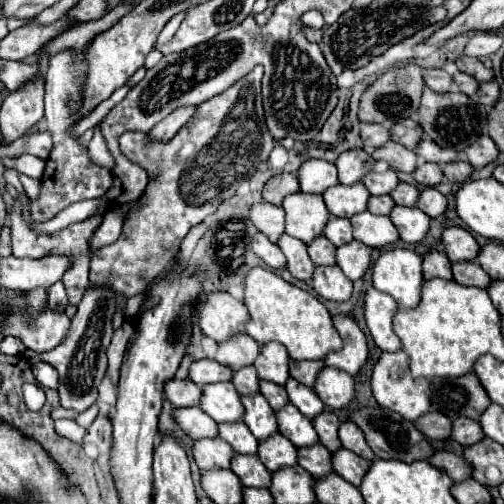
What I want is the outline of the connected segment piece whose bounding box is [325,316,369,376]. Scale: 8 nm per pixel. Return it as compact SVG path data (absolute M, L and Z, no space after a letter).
M333 316L333 324L337 332L343 338L343 350L341 352L331 352L325 358L327 366L339 368L351 376L357 376L363 364L367 362L369 348L367 348L367 338L361 332L361 328L355 324L353 318L347 316Z

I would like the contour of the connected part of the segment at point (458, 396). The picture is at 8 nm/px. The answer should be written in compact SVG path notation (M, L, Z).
M467 374L463 378L433 378L431 402L435 410L447 414L451 420L459 416L479 420L491 404L475 374Z

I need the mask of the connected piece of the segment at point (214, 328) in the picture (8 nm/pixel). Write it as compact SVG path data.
M213 292L201 306L199 326L205 336L213 338L215 342L225 342L239 332L245 332L249 318L249 310L243 306L243 302L235 300L227 292Z

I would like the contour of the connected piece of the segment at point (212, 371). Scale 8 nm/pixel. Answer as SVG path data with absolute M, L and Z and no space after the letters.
M197 360L189 368L189 378L197 386L207 386L215 382L229 382L233 378L233 370L215 360Z

